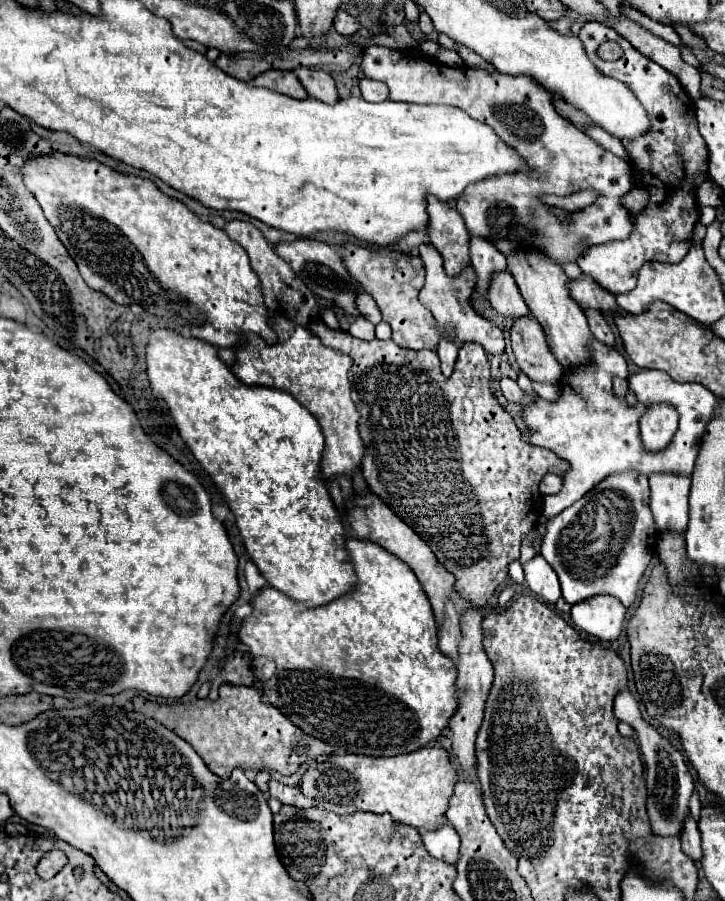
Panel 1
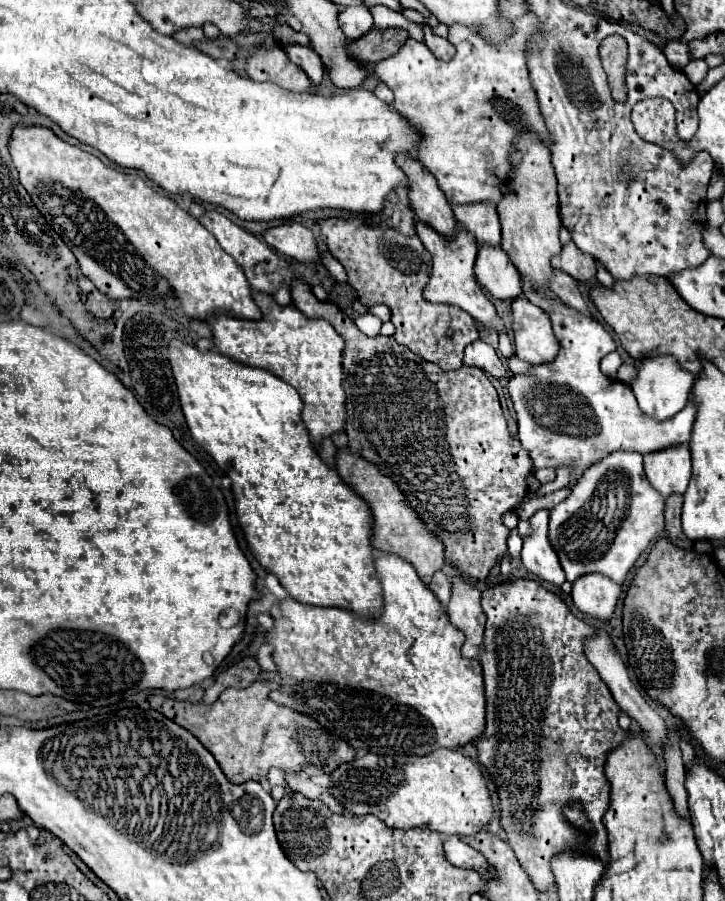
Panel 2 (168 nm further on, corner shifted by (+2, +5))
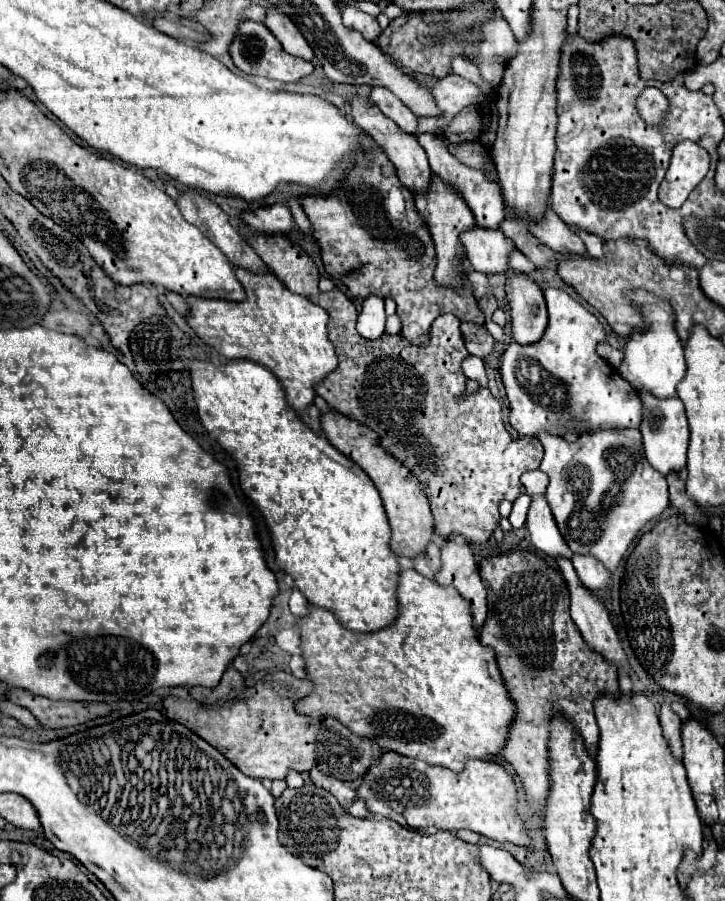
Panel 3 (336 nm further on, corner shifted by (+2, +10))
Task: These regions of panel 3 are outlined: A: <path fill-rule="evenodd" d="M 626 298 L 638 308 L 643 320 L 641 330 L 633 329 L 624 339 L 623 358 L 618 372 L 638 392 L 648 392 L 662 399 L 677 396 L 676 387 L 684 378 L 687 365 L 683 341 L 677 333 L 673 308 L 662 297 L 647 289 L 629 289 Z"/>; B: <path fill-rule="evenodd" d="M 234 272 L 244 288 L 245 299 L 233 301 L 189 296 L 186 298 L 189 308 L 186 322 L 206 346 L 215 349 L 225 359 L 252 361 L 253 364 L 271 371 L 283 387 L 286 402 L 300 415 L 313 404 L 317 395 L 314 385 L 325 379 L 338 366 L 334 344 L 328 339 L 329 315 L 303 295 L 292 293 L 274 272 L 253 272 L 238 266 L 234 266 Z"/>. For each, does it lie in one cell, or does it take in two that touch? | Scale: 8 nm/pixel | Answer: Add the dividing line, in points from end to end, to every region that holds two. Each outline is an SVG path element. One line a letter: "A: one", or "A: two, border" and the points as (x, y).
A: one
B: one

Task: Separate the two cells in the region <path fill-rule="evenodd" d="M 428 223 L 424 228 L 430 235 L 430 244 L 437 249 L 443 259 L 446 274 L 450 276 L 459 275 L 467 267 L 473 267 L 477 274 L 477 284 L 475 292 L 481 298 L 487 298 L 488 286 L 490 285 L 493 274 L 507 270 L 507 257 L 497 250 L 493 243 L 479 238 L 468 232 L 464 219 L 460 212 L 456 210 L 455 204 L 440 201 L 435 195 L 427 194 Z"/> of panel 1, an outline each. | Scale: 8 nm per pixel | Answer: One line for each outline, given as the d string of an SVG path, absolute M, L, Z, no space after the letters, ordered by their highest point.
M427 194L427 212L428 223L424 228L430 235L430 244L437 249L443 259L446 274L450 276L459 275L467 267L471 266L469 242L471 242L471 234L469 234L464 219L460 212L456 210L455 204L440 201L435 195Z
M471 235L469 252L471 267L477 274L475 292L486 299L493 274L507 270L507 257L493 243L476 235Z

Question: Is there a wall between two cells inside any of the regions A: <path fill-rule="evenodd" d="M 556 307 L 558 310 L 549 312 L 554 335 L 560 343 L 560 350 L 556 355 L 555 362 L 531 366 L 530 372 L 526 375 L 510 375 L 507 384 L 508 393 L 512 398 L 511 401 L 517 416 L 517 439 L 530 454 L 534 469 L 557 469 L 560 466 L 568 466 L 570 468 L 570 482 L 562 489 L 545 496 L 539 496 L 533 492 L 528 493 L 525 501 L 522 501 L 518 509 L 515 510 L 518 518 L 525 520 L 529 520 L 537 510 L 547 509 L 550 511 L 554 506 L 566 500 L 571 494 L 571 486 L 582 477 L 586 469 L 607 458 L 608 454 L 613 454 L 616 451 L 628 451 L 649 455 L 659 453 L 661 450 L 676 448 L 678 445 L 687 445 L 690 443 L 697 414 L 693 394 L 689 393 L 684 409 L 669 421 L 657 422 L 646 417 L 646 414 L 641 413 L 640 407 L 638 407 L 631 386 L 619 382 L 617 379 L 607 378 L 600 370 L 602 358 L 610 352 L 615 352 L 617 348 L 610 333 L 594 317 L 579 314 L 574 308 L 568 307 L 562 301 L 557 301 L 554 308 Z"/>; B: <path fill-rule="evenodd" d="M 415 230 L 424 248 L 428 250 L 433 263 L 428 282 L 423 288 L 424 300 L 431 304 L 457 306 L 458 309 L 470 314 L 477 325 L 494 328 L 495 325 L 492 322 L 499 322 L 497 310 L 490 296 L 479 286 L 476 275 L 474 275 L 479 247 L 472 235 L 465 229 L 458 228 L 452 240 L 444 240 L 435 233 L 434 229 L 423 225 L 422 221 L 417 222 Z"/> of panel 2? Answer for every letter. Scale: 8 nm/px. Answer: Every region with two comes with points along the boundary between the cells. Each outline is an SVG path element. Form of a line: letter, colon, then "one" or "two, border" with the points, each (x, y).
A: one
B: one

